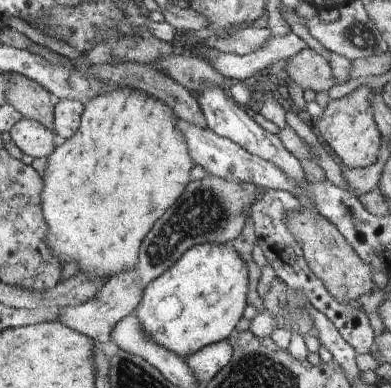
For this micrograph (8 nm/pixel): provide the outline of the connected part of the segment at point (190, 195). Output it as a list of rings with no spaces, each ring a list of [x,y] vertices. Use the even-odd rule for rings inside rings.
[[[212,174],[204,179],[188,182],[184,193],[154,222],[154,227],[143,239],[138,263],[132,269],[110,276],[91,300],[79,306],[61,308],[56,320],[94,341],[112,341],[114,326],[136,311],[146,286],[168,271],[185,251],[204,242],[232,243],[242,233],[244,221],[250,216],[255,190],[255,184],[249,183],[242,187],[239,181],[228,181]]]

